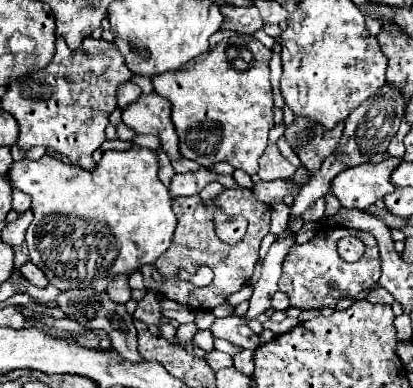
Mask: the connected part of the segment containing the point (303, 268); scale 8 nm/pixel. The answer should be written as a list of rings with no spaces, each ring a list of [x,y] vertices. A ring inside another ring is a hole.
[[[325,226],[321,228],[309,242],[305,244],[295,244],[285,262],[283,262],[283,276],[279,280],[279,290],[289,296],[291,306],[305,310],[305,308],[335,308],[339,298],[355,298],[361,290],[371,288],[381,276],[381,256],[379,256],[379,246],[373,234],[353,230],[353,228],[343,228],[343,226]],[[351,234],[367,234],[365,242],[365,254],[357,262],[345,262],[339,252],[337,252],[337,242],[343,236]]]

